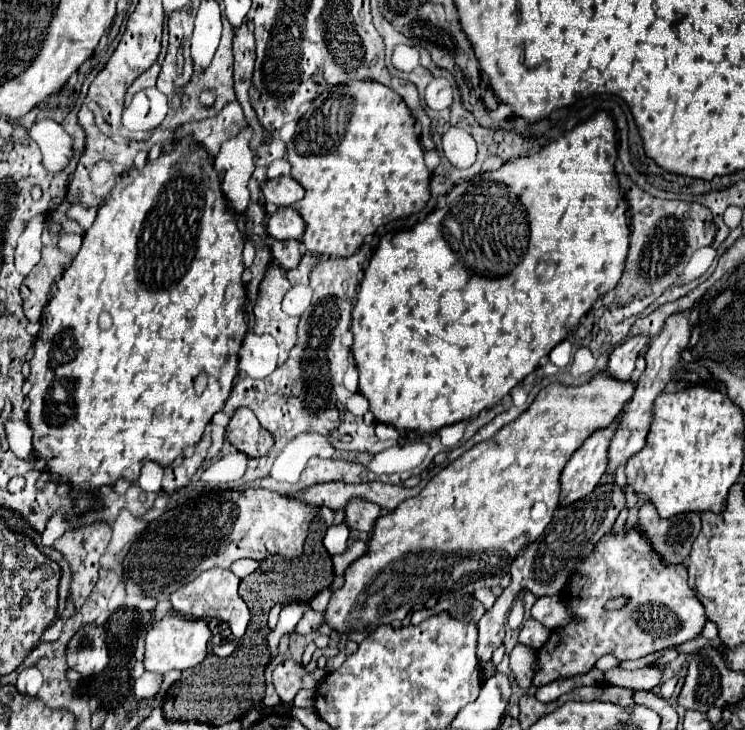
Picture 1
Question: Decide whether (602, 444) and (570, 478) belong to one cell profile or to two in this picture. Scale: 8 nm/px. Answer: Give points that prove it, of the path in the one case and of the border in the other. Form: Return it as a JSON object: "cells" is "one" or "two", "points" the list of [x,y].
{"cells":"one","points":[[592,464]]}

